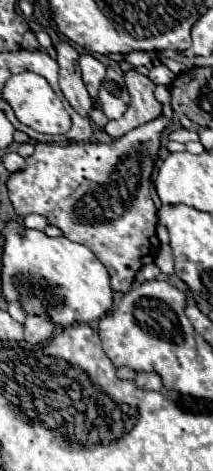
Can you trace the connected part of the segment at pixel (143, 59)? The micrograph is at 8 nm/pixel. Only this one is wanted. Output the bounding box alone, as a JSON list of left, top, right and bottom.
[125,51,156,68]

